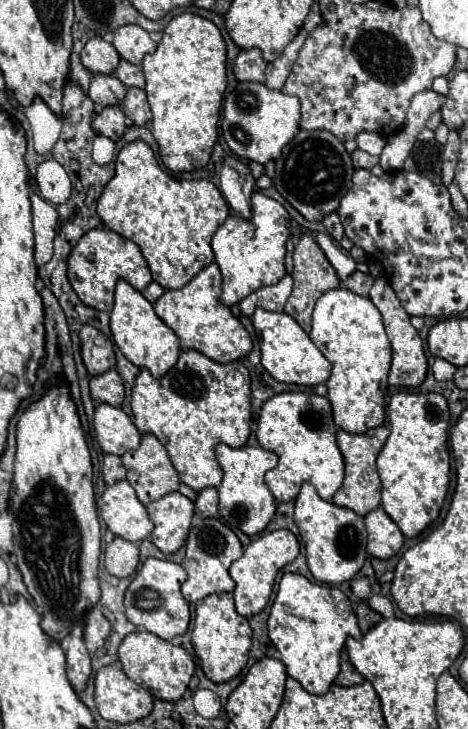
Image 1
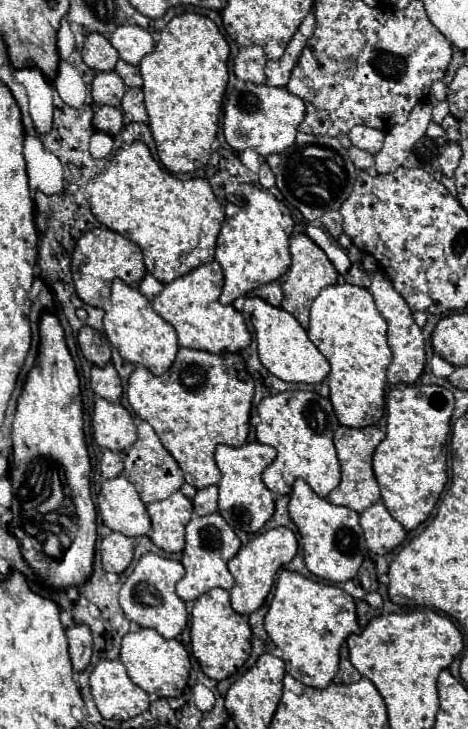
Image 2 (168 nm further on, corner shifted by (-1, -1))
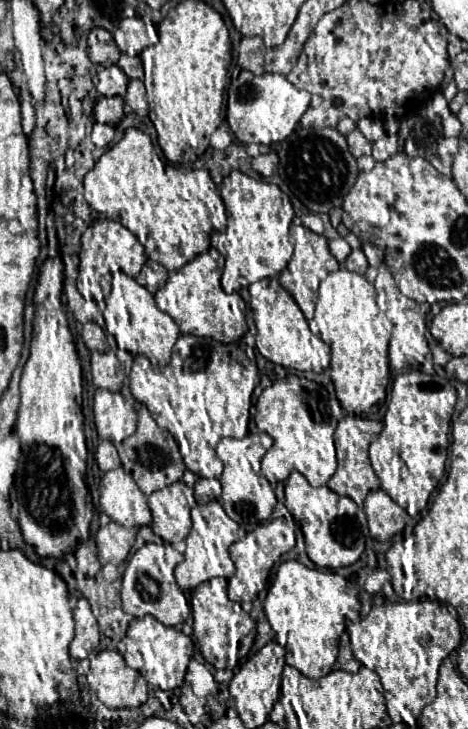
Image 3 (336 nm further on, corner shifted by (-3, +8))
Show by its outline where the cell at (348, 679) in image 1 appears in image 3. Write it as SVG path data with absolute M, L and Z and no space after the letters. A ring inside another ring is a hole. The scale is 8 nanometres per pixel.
M343 635L341 645L339 645L339 657L337 657L333 669L343 669L343 671L349 671L349 673L357 673L359 667L361 667L361 663L353 657L351 647L349 647L349 639L347 639L347 635Z

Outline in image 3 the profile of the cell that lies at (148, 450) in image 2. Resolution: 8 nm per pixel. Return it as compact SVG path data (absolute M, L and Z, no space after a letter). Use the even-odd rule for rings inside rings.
M141 407L137 413L139 413L137 431L121 443L119 457L121 457L123 469L127 469L133 475L139 489L145 495L151 495L153 491L159 491L159 489L171 485L173 481L179 481L185 473L185 463L181 459L181 453L179 453L179 447L177 447L177 441L173 439L173 435L169 431L157 427L157 423L149 415L147 407Z

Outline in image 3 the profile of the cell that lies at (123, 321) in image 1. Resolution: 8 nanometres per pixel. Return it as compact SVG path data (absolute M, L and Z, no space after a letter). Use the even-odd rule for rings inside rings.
M115 271L113 289L111 295L105 299L105 303L107 303L103 311L105 327L117 339L119 349L129 351L131 355L145 355L153 365L159 367L167 365L167 361L171 359L171 349L179 339L179 327L167 313L163 313L157 307L153 295L133 277L125 275L123 271Z

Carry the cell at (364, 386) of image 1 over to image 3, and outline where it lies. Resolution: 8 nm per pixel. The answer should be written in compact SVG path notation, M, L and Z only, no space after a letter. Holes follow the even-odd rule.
M337 269L319 283L319 301L315 309L319 337L331 347L331 379L337 399L347 413L367 415L385 403L389 383L387 345L391 323L375 303L375 287L359 273Z

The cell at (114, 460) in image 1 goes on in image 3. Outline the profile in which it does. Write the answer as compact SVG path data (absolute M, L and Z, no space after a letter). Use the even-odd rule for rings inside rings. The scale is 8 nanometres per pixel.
M101 441L99 443L95 459L97 459L97 465L99 465L101 471L117 469L119 467L119 455L117 455L117 449L113 447L111 441Z

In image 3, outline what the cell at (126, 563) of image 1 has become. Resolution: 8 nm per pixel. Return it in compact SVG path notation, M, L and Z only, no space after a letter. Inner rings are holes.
M111 521L97 531L95 541L97 541L97 559L101 565L107 565L107 563L121 565L133 547L135 531ZM101 549L103 549L103 555L101 555Z

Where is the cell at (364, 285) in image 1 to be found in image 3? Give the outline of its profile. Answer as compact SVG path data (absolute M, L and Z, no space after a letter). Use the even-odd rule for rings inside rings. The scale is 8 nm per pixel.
M361 249L351 251L349 257L347 257L347 261L345 261L345 267L347 267L349 271L353 271L353 273L365 275L365 271L367 271L367 257L365 257L365 253L363 253Z

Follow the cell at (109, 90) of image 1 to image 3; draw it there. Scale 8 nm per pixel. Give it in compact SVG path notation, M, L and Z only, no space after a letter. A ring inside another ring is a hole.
M117 65L97 67L97 73L93 77L95 89L105 97L113 97L113 95L123 97L127 91L127 83L129 83L129 77Z

